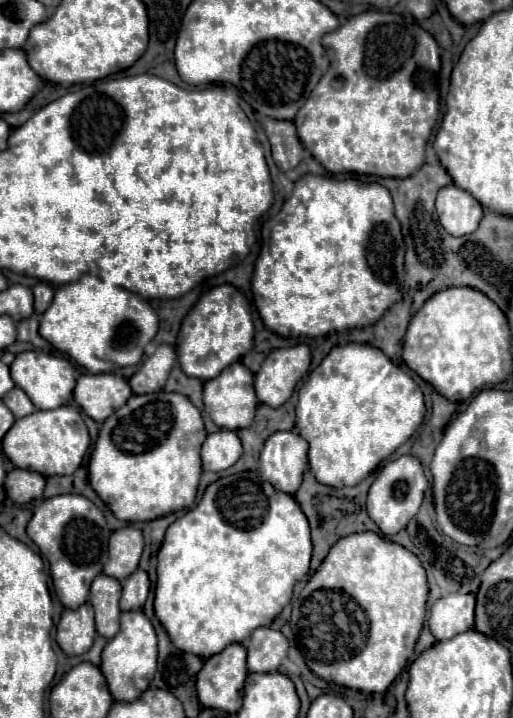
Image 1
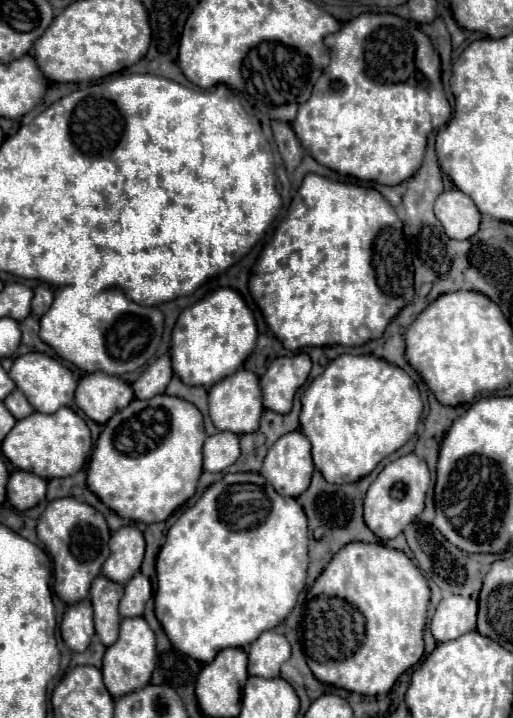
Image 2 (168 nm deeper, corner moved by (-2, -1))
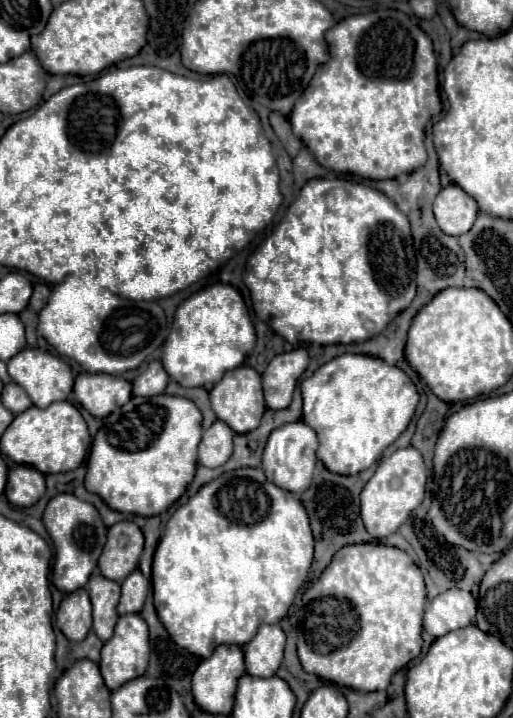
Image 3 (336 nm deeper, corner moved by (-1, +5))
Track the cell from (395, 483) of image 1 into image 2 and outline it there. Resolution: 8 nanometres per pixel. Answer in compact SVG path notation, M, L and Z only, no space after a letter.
M407 454L389 462L369 486L365 496L365 524L369 530L381 540L391 540L401 534L403 528L423 510L429 480L427 462L417 454Z

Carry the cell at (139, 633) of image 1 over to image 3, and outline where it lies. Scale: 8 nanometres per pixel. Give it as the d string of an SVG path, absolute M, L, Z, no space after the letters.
M124 614L118 618L114 636L104 644L102 648L102 660L100 660L100 672L110 690L120 688L128 680L134 680L146 672L148 666L148 654L150 654L150 642L148 642L148 624L140 614Z

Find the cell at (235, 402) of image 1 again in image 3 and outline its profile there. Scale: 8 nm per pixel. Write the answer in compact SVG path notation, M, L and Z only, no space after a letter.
M238 366L234 370L228 370L224 378L218 384L214 384L214 388L210 390L210 402L212 402L212 410L218 416L218 420L226 422L234 432L238 434L252 432L254 428L258 428L260 418L266 410L260 374L250 366Z

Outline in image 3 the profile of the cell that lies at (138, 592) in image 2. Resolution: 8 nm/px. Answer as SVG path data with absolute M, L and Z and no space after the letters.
M134 570L124 582L122 582L122 598L118 604L120 614L128 612L140 612L146 600L146 594L150 586L150 580L142 576L140 570Z

